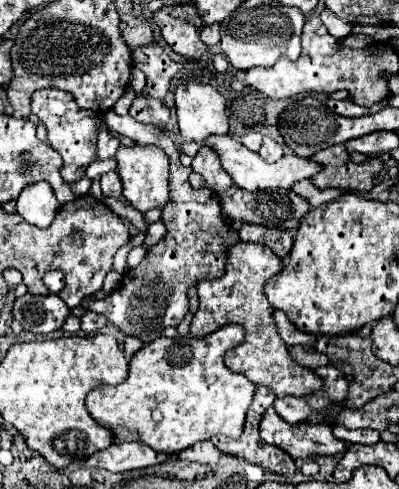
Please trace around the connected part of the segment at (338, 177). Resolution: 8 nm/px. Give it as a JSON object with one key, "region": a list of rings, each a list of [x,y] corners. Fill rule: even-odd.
{"region":[[[342,147],[318,151],[312,159],[324,167],[324,171],[312,175],[312,183],[320,189],[342,187],[362,195],[374,187],[372,179],[382,171],[382,159],[372,157],[364,163],[354,163]]]}

